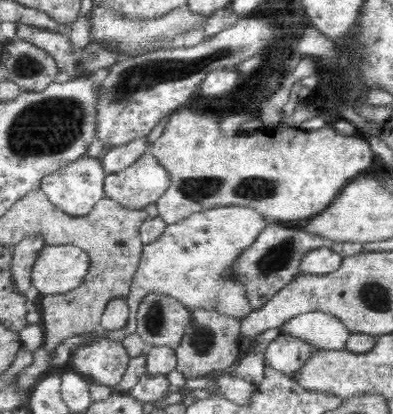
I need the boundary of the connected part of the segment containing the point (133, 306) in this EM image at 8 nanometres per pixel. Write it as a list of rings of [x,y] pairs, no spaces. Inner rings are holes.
[[[219,206],[191,213],[183,221],[167,224],[166,230],[151,244],[144,245],[140,262],[130,286],[127,304],[130,308],[127,326],[122,330],[82,334],[61,342],[51,352],[51,364],[65,366],[73,352],[82,344],[95,340],[123,341],[136,333],[136,312],[140,302],[152,292],[168,294],[189,309],[206,307],[233,317],[242,318],[252,312],[243,285],[232,276],[232,264],[244,250],[255,242],[269,221],[262,214],[245,206]]]

